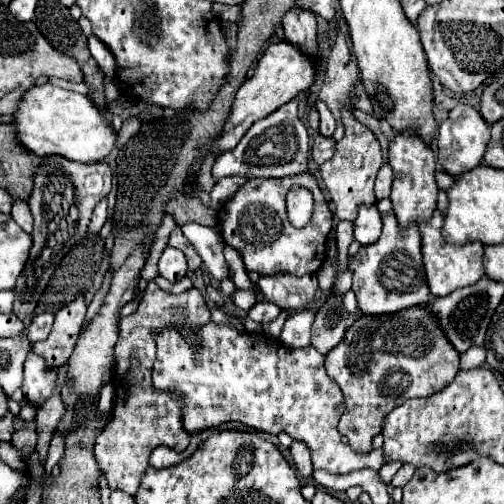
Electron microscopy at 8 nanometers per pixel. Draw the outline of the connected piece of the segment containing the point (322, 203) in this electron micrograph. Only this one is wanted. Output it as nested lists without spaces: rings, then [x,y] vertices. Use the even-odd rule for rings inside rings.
[[[303,173],[297,177],[285,177],[285,179],[249,179],[231,201],[227,201],[219,217],[219,229],[221,237],[227,245],[239,251],[243,265],[247,271],[255,271],[259,275],[273,275],[273,273],[291,273],[291,275],[311,275],[325,263],[327,253],[327,237],[333,229],[331,211],[327,207],[327,201],[317,187],[317,181],[313,175]],[[297,185],[305,187],[313,193],[315,207],[311,221],[297,229],[287,219],[287,191]]]

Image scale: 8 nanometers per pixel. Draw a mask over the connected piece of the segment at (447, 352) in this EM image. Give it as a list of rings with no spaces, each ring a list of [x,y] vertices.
[[[411,307],[393,315],[361,315],[345,333],[345,341],[325,355],[327,375],[345,395],[345,413],[339,421],[339,433],[349,437],[355,453],[369,453],[373,437],[381,433],[381,421],[405,399],[431,397],[453,381],[459,371],[459,353],[441,333],[441,327],[427,313],[427,307]]]

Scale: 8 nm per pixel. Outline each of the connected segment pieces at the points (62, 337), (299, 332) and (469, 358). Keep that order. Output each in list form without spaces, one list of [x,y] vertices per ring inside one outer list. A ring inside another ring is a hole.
[[[77,297],[73,303],[61,307],[55,313],[55,325],[51,335],[41,343],[33,343],[33,351],[39,357],[45,357],[45,365],[53,365],[55,369],[59,369],[67,363],[85,321],[85,313],[87,303],[83,297]]]
[[[321,297],[321,299],[313,301],[313,305],[309,305],[309,309],[301,309],[301,311],[293,313],[293,315],[287,319],[287,323],[285,323],[283,331],[281,331],[281,337],[279,337],[281,343],[287,345],[287,347],[291,347],[291,349],[307,347],[307,345],[309,345],[309,339],[311,339],[309,329],[311,329],[311,323],[313,323],[313,315],[317,313],[317,309],[319,309],[323,303],[325,303],[325,301],[323,301],[323,297]]]
[[[471,347],[465,353],[461,353],[461,369],[469,371],[469,369],[477,369],[485,363],[485,349],[483,347]]]

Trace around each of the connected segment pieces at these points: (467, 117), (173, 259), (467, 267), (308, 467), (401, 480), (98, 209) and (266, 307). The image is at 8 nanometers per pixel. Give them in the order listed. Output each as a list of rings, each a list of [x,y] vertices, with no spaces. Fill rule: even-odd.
[[[457,105],[449,111],[449,117],[439,125],[439,137],[437,137],[439,163],[449,175],[455,177],[463,171],[481,165],[487,143],[489,143],[489,125],[479,115],[479,111],[473,109],[471,105]]]
[[[167,247],[159,259],[159,273],[161,277],[169,279],[169,281],[179,281],[187,275],[189,267],[187,267],[187,259],[181,251]]]
[[[439,211],[433,213],[425,225],[419,225],[419,231],[423,235],[423,261],[425,261],[425,273],[427,273],[427,283],[429,289],[435,297],[445,297],[461,287],[477,283],[485,271],[483,271],[483,245],[479,241],[473,241],[464,245],[448,244],[441,237],[441,225],[443,225],[443,215]]]
[[[293,441],[293,445],[291,445],[291,455],[293,455],[293,461],[295,461],[299,473],[301,473],[303,477],[311,477],[313,465],[311,465],[311,453],[309,453],[307,445],[301,443],[301,441]]]
[[[403,465],[403,467],[395,473],[395,477],[391,479],[391,485],[393,485],[393,487],[403,487],[403,485],[413,477],[413,473],[415,473],[415,467]]]
[[[106,198],[102,199],[95,207],[88,230],[94,235],[98,235],[107,219],[108,207]]]
[[[259,301],[251,311],[249,311],[249,317],[257,323],[267,323],[267,321],[273,321],[277,319],[277,315],[281,313],[281,309],[277,305],[273,305],[271,301]]]

